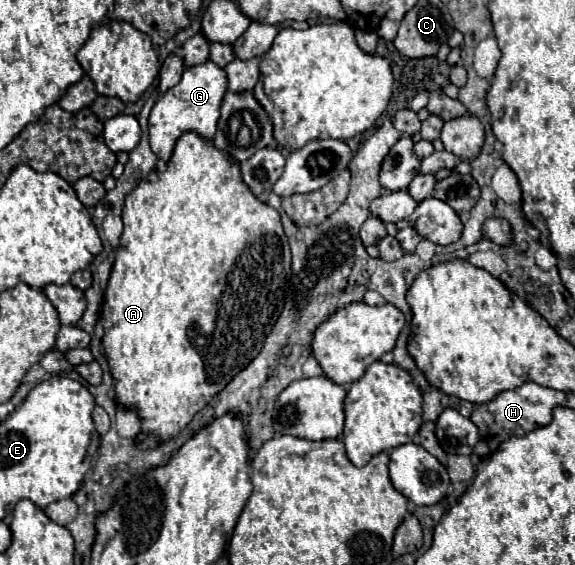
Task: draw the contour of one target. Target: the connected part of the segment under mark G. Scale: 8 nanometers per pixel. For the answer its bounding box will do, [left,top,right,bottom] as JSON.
[148,59,228,161]

